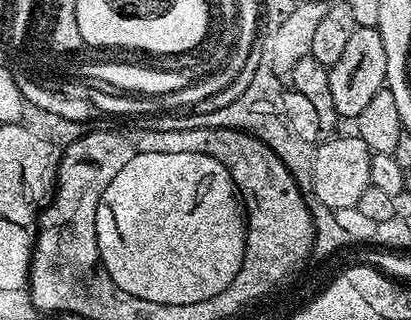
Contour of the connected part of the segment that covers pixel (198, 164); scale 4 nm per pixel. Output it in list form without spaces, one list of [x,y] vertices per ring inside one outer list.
[[[137,152],[116,177],[108,181],[108,189],[100,197],[100,205],[96,209],[96,237],[98,249],[104,269],[124,293],[132,293],[132,297],[144,297],[144,301],[160,301],[165,303],[191,303],[196,297],[212,294],[212,289],[226,287],[231,282],[231,276],[236,276],[240,265],[244,262],[244,255],[248,252],[246,224],[243,211],[234,206],[234,199],[226,199],[226,187],[220,187],[216,181],[216,167],[206,167],[204,159],[196,157],[182,157],[177,153]]]

